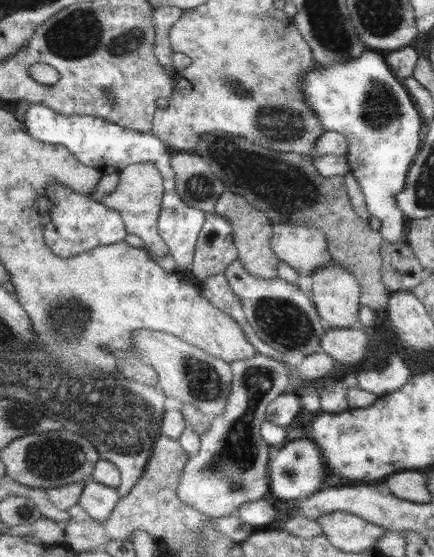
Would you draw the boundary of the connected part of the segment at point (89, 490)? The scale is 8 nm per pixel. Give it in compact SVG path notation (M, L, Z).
M91 478L85 481L77 504L80 504L97 524L103 524L108 521L108 518L111 518L118 498L119 494L116 488L104 486Z

